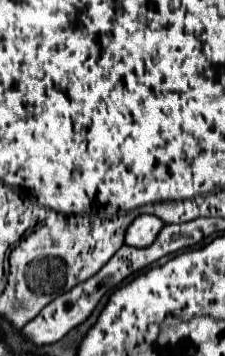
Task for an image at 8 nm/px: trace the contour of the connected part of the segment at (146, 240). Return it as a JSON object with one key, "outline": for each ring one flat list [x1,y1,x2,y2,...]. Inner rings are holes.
{"outline":[[138,215,134,223,128,225,128,231,124,235,124,245,148,247,156,239,162,227,164,223,160,223,160,219,156,219,154,215]]}

